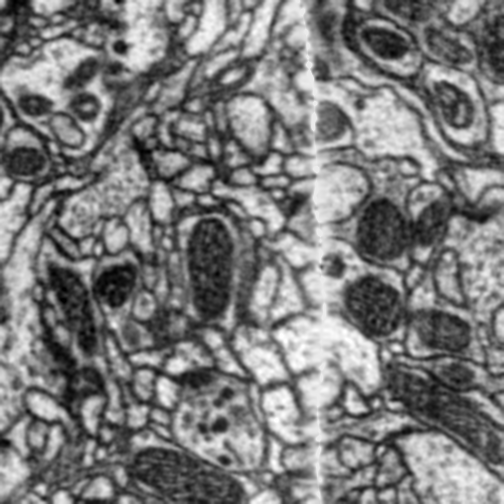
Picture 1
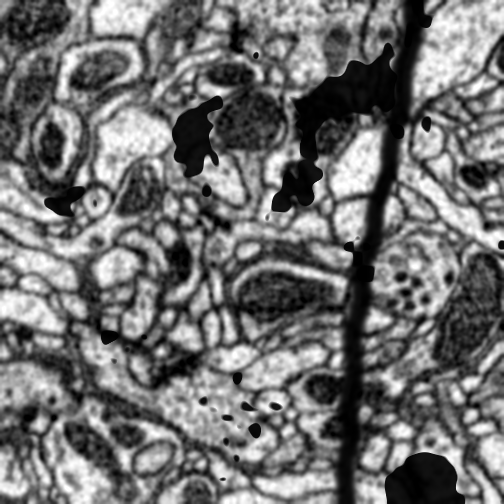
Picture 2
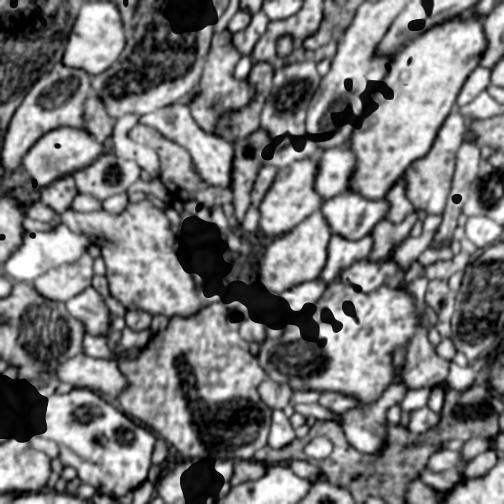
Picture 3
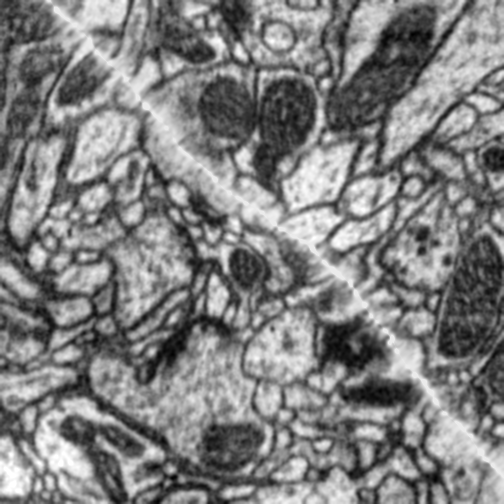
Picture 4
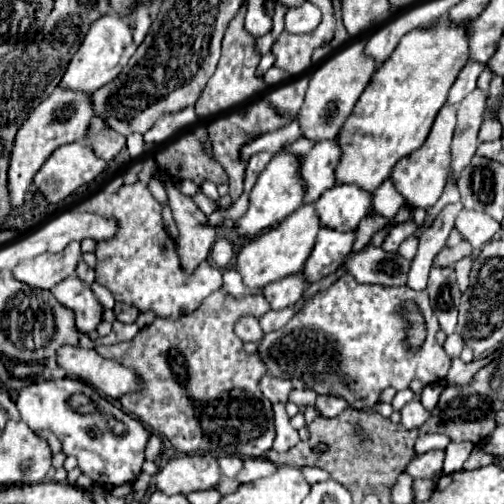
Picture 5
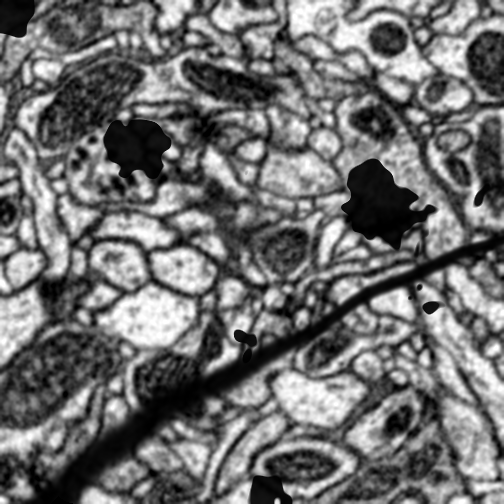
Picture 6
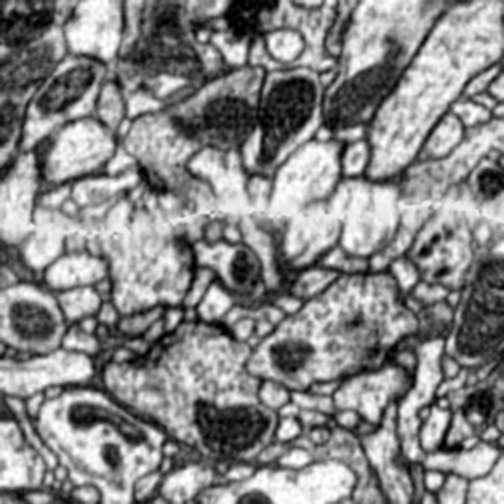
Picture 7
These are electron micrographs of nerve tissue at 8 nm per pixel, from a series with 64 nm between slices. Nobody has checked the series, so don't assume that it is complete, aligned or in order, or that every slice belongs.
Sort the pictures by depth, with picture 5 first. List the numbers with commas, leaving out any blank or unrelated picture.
5, 3, 7, 4, 6, 2, 1

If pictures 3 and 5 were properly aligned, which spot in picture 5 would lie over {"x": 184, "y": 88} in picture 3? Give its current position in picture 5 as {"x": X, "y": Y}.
{"x": 195, "y": 97}

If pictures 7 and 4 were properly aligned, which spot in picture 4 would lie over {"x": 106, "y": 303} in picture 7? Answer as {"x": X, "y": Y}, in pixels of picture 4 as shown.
{"x": 105, "y": 311}

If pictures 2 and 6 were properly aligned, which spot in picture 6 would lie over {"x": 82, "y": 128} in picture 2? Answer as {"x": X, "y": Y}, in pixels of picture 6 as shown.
{"x": 344, "y": 431}

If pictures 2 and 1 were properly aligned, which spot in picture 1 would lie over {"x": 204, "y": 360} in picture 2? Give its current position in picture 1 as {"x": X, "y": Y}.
{"x": 159, "y": 183}

